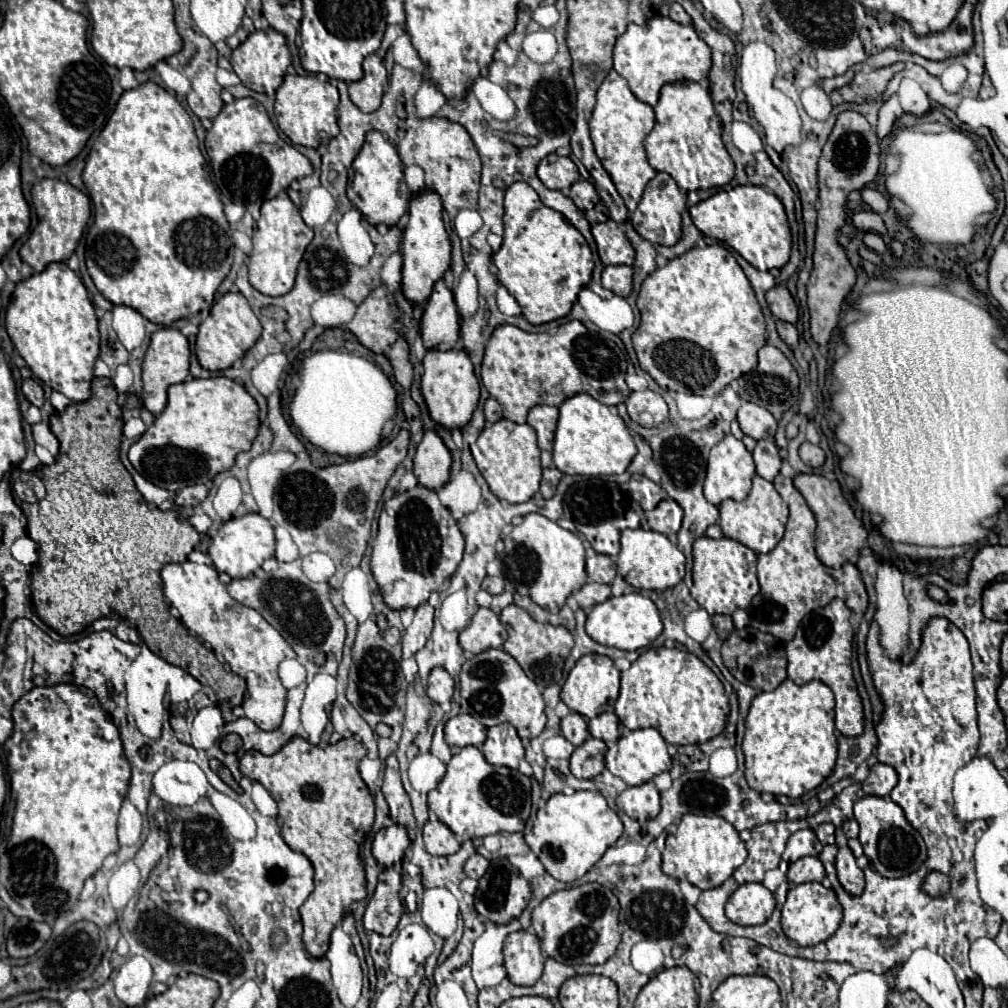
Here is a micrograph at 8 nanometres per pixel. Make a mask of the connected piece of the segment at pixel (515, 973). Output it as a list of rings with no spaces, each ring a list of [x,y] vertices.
[[[526,929],[510,933],[504,941],[504,965],[508,979],[516,985],[532,985],[544,971],[540,937]]]

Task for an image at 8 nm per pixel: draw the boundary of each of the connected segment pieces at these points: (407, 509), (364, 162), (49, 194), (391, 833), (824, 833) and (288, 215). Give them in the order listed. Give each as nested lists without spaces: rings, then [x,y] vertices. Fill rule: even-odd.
[[[416,485],[384,503],[378,519],[370,569],[392,609],[418,607],[432,591],[440,591],[448,575],[454,575],[464,553],[464,537],[452,513],[440,503],[436,491]]]
[[[368,131],[362,149],[352,163],[348,199],[352,201],[354,207],[358,207],[362,211],[362,215],[372,225],[386,223],[388,227],[392,227],[406,213],[410,197],[412,197],[412,193],[404,181],[404,165],[398,157],[396,147],[380,131]]]
[[[60,179],[38,181],[32,187],[32,203],[38,215],[38,225],[30,231],[28,241],[20,247],[20,257],[36,271],[44,271],[48,263],[66,261],[76,251],[84,227],[90,219],[92,207],[90,207],[90,199],[80,189]]]
[[[390,825],[382,827],[372,843],[372,855],[382,867],[390,867],[404,859],[406,849],[410,847],[408,833],[402,825]]]
[[[822,823],[820,827],[814,829],[814,833],[816,833],[816,837],[822,845],[832,845],[834,843],[834,825],[832,823]]]
[[[282,191],[274,199],[264,201],[260,213],[261,217],[257,222],[258,230],[252,235],[254,249],[248,257],[250,285],[270,297],[286,295],[294,287],[298,263],[306,251],[306,245],[312,241],[314,231],[302,221],[298,207],[294,207],[286,191]]]

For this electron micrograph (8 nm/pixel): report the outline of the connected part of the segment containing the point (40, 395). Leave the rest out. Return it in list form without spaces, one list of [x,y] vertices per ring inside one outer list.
[[[24,379],[22,383],[22,393],[26,395],[26,399],[36,405],[36,407],[42,407],[44,403],[44,391],[40,387],[40,383],[36,379]]]

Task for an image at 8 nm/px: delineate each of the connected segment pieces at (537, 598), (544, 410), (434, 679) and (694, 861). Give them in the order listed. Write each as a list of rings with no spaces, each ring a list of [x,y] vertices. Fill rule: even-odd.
[[[540,513],[526,515],[522,523],[514,525],[504,537],[502,565],[504,577],[516,587],[516,591],[520,595],[528,595],[536,605],[548,611],[560,611],[568,595],[578,591],[588,577],[582,539]]]
[[[536,405],[528,413],[528,425],[538,435],[538,447],[542,451],[542,467],[552,467],[552,445],[558,423],[558,407]]]
[[[432,669],[430,675],[428,675],[428,697],[436,703],[444,703],[444,701],[450,701],[452,693],[454,693],[454,679],[448,675],[446,669]]]
[[[688,813],[678,823],[678,831],[666,837],[662,871],[700,889],[714,889],[720,887],[746,861],[746,855],[748,851],[744,847],[744,841],[726,819]]]

